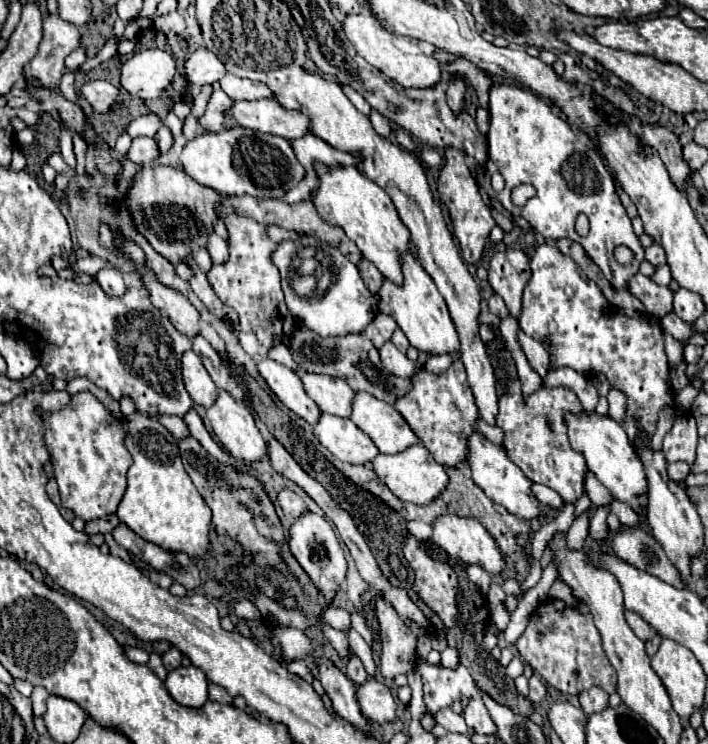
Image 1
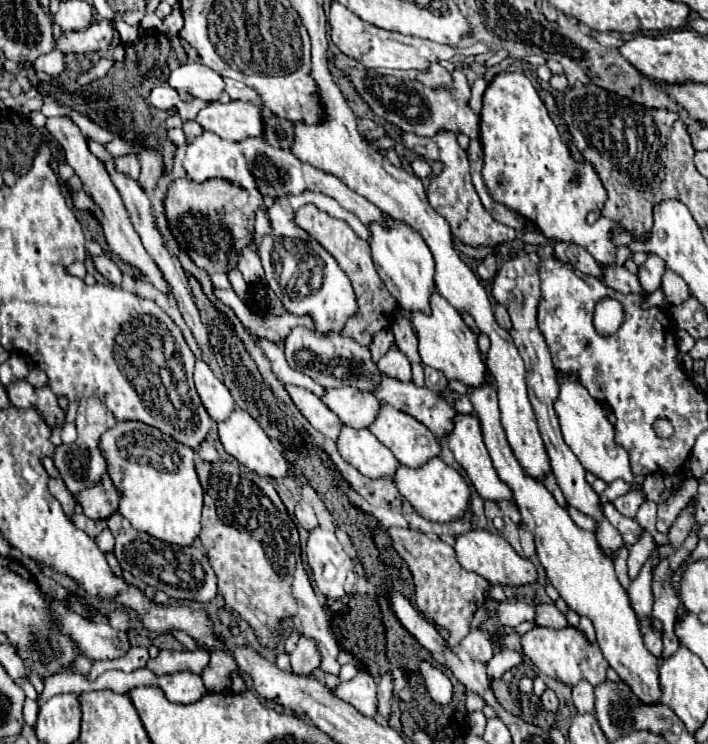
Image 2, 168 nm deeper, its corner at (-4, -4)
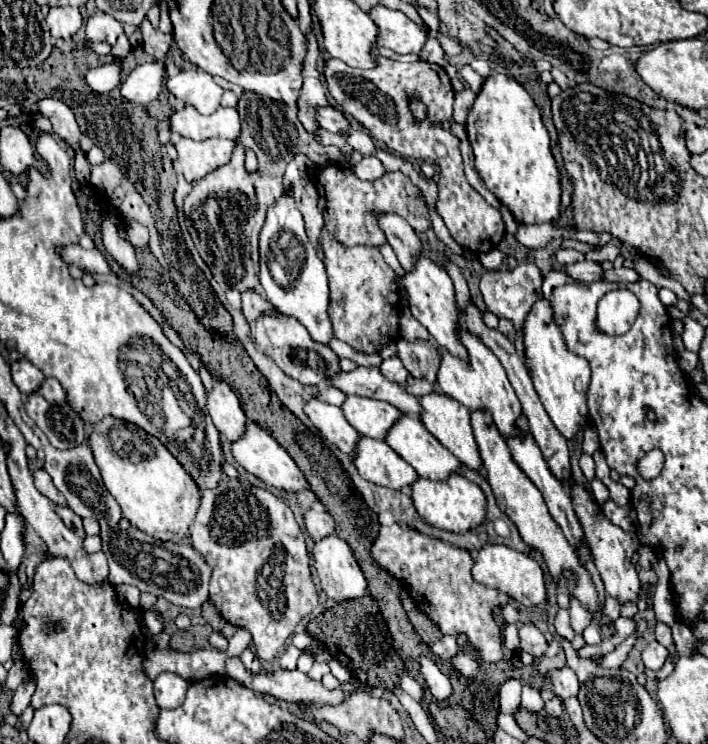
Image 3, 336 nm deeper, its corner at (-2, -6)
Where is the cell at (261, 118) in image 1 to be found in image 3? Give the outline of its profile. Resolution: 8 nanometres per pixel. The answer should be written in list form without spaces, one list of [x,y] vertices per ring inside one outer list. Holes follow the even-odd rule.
[[[184,107],[170,117],[170,129],[196,141],[210,137],[238,139],[240,117],[238,111],[230,107],[218,107],[212,115],[200,115],[194,107]]]

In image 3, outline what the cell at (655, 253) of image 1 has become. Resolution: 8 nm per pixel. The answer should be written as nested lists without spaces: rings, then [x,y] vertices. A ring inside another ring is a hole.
[[[620,267],[620,269],[612,269],[604,273],[606,281],[614,281],[614,283],[636,283],[642,279],[642,275],[636,269],[628,269],[628,267]]]

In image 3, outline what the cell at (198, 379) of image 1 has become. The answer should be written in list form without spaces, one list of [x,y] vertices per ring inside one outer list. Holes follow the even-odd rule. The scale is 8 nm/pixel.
[[[214,379],[214,387],[206,393],[206,407],[212,417],[212,423],[222,435],[226,435],[228,441],[234,441],[242,435],[242,429],[248,419],[240,407],[238,397],[226,383]]]

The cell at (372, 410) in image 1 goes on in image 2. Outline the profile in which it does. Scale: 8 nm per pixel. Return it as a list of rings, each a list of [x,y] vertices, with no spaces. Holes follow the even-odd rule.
[[[382,405],[374,425],[368,427],[406,467],[422,467],[428,459],[440,455],[440,443],[432,431],[414,417]]]

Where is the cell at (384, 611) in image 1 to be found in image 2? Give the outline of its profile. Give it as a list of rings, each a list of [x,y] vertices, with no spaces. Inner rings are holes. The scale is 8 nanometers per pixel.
[[[386,673],[382,677],[382,681],[378,683],[378,715],[382,717],[384,723],[388,723],[390,719],[390,699],[392,699],[392,677],[390,673]]]

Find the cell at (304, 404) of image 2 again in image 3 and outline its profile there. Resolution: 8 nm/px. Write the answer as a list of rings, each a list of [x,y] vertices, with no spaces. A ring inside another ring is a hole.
[[[308,399],[308,403],[304,405],[304,413],[308,415],[310,423],[332,443],[336,445],[340,451],[352,455],[354,445],[358,441],[358,433],[350,427],[350,423],[344,419],[340,407],[322,403],[318,399]]]

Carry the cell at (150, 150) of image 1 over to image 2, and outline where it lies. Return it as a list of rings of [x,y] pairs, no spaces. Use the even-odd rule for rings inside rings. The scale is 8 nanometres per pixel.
[[[134,153],[116,157],[116,159],[114,159],[114,165],[116,165],[116,171],[124,173],[124,175],[130,177],[130,179],[136,179],[136,177],[140,175],[140,163],[138,163],[138,157],[136,157]]]

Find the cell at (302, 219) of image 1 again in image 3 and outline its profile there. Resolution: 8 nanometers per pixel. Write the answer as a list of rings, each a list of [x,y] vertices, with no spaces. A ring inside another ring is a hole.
[[[326,227],[322,229],[320,245],[324,251],[324,263],[330,281],[328,313],[332,317],[334,335],[358,353],[378,353],[398,335],[400,297],[394,283],[394,271],[386,265],[382,253],[376,247],[344,247],[332,239],[332,233]]]

